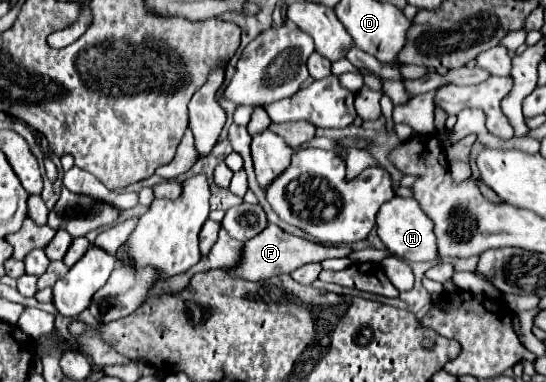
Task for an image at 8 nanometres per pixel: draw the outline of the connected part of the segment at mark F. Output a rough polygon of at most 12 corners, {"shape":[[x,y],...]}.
{"shape":[[276,224],[242,244],[226,272],[256,282],[308,262],[344,258],[346,246],[286,234]]}

